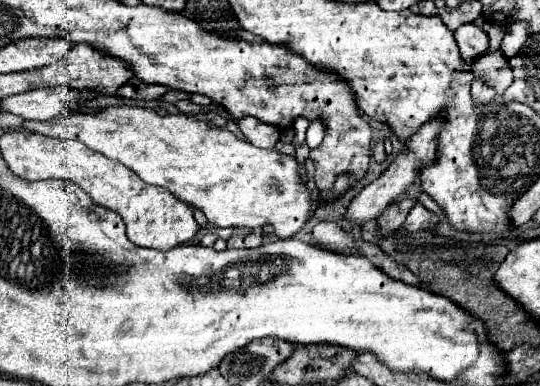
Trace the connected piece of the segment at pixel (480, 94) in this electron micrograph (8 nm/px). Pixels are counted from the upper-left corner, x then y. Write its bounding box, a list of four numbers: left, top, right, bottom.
[472,80,494,102]

